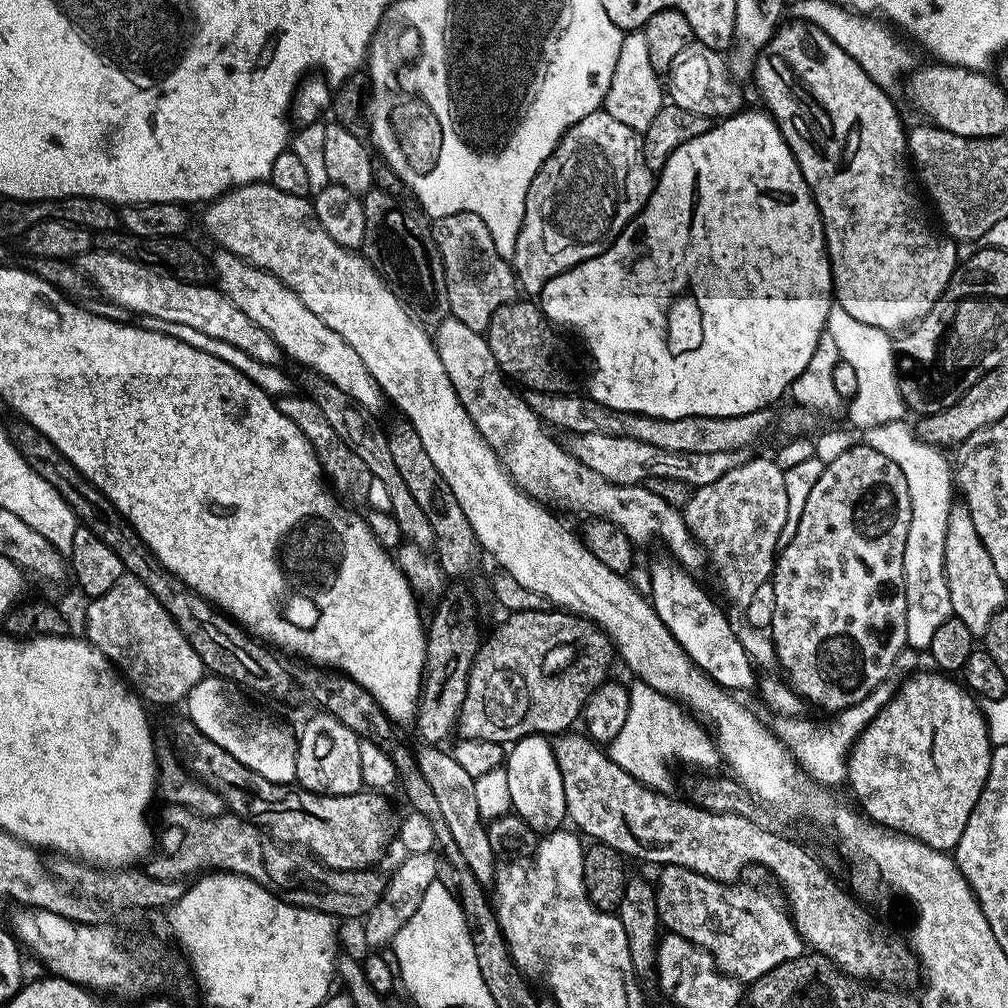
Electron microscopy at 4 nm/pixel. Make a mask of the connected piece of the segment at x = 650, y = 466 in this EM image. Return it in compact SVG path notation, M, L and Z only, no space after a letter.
M582 434L571 437L570 451L594 474L606 478L614 484L644 484L649 478L678 478L693 489L718 482L722 474L734 470L734 466L744 463L743 451L719 452L718 454L678 454L658 450L658 446L646 446L646 442L634 442L634 438L610 438L606 434Z

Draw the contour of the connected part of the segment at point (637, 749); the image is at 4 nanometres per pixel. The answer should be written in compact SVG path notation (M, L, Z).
M639 682L629 687L630 714L626 714L626 726L618 730L618 738L607 745L609 756L648 788L664 790L668 780L664 777L664 764L677 760L680 764L720 764L722 757L716 751L716 741L701 721L693 718L676 701L663 696L658 690Z

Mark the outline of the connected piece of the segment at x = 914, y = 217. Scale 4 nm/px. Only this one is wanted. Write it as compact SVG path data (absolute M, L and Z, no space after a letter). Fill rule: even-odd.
M799 18L793 19L793 21L793 24L785 23L776 29L775 36L768 43L766 54L757 59L754 81L756 80L756 88L760 91L761 98L768 103L766 105L768 115L776 120L782 138L786 138L790 150L802 170L802 178L806 178L808 188L816 199L816 205L820 211L820 220L824 224L824 241L828 247L828 260L832 264L832 291L835 303L842 310L847 310L853 318L858 318L858 322L866 322L866 326L878 326L878 330L883 332L896 334L901 330L911 329L932 309L934 302L938 302L938 298L946 290L950 278L956 273L958 267L958 259L956 260L957 241L939 231L936 233L928 225L927 218L920 213L919 198L912 196L912 188L908 185L910 157L906 127L904 128L903 122L900 121L900 112L896 109L895 102L888 97L891 95L880 85L873 82L866 74L866 70L862 70L862 66L858 66L858 62L854 62L854 58L850 58L850 54L846 54L846 50L842 50L842 46L838 46L829 36L822 34L822 30L818 30L818 26L805 24Z

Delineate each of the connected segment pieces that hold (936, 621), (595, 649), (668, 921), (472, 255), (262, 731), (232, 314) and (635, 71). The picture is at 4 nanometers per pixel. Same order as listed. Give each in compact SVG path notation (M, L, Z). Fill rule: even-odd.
M904 420L886 422L882 426L865 428L863 443L878 454L886 454L906 478L910 490L910 526L906 534L904 555L904 585L906 586L906 638L909 649L927 650L938 626L952 615L950 590L944 573L946 550L946 522L954 503L954 468L943 451L934 444L917 438Z
M563 610L514 612L507 618L509 620L502 621L488 638L486 636L470 666L466 698L458 719L459 735L508 746L536 733L567 733L571 729L568 727L581 719L590 694L609 679L608 667L614 661L611 638L592 621ZM500 676L508 687L508 700L512 704L500 704Z
M673 864L663 865L659 872L660 881L656 880L654 884L659 923L667 931L678 934L712 953L714 962L727 976L733 976L741 982L753 982L762 978L762 974L774 970L774 966L804 955L806 945L792 922L789 909L779 908L762 889L755 888L752 884L744 884L745 882L719 884L708 876Z
M450 214L437 219L431 230L444 263L449 313L458 318L458 322L470 326L470 330L487 333L494 310L517 299L518 285L511 263L500 257L486 222L482 222L477 214Z
M205 675L184 699L187 719L200 733L238 759L247 769L275 784L292 784L296 778L297 733L245 704L245 697L247 695L239 685L232 681Z
M89 250L86 255L79 257L79 264L79 271L91 287L93 284L110 303L128 312L153 316L156 322L178 322L178 326L191 326L201 334L210 334L210 338L238 346L242 354L250 354L250 358L258 362L281 363L282 349L274 342L274 338L266 334L258 322L250 322L250 318L246 318L246 314L242 314L242 310L238 310L238 306L234 306L234 302L230 302L230 298L226 298L226 294L211 283L187 284L159 267L142 264L131 256L119 256L113 252Z
M629 31L622 42L622 50L618 50L618 63L614 66L614 78L610 78L610 90L602 105L603 111L608 112L610 118L618 118L618 122L630 126L630 130L643 134L665 103L666 88L661 73L656 72L650 63L648 43L643 31Z

